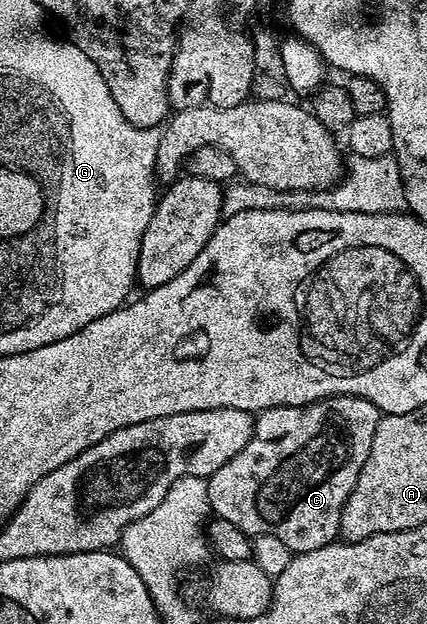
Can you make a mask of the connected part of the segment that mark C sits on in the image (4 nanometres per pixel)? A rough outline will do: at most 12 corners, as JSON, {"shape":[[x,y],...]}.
{"shape":[[264,409],[206,478],[212,514],[292,554],[339,537],[380,419]]}

